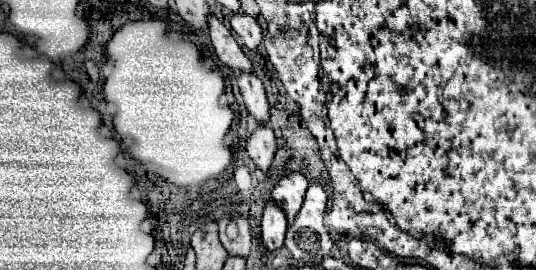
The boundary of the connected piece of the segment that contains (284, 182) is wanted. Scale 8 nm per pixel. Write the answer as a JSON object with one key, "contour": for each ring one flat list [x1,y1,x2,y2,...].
{"contour":[[295,171,295,173,281,177,271,193,271,197,277,201,277,205,285,211,289,223,291,223,291,217,295,217,295,211,299,211,299,205,303,203,307,185,309,185,309,181,305,179,305,175]]}

